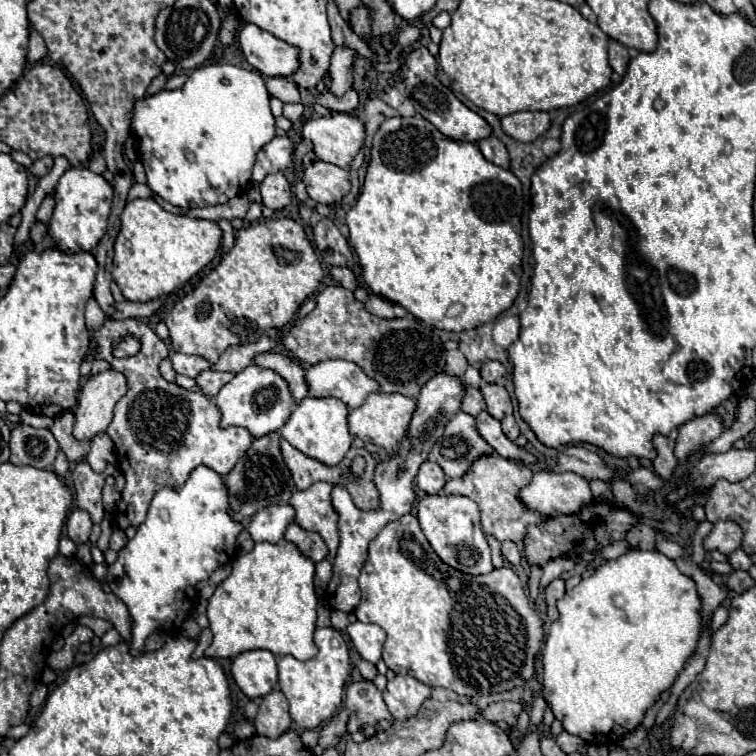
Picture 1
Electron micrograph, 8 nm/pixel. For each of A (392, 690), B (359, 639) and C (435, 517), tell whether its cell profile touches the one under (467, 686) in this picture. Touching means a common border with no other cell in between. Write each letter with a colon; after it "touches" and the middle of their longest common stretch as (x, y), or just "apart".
A: touches (416, 679)
B: touches (381, 628)
C: touches (441, 558)

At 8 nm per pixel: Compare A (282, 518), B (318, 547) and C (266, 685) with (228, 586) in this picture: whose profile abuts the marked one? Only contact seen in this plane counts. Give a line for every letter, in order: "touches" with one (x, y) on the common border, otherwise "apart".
A: touches (269, 542)
B: touches (300, 550)
C: touches (257, 648)

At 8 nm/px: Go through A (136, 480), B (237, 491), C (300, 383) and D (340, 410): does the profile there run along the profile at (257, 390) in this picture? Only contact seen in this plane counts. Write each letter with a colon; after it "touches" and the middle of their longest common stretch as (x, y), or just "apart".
A: touches (231, 425)
B: touches (267, 433)
C: touches (281, 376)
D: touches (287, 419)

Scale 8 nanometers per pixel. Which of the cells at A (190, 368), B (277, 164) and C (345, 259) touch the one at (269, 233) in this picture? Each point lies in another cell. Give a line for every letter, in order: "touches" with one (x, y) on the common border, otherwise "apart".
A: touches (194, 354)
B: apart
C: touches (318, 254)

